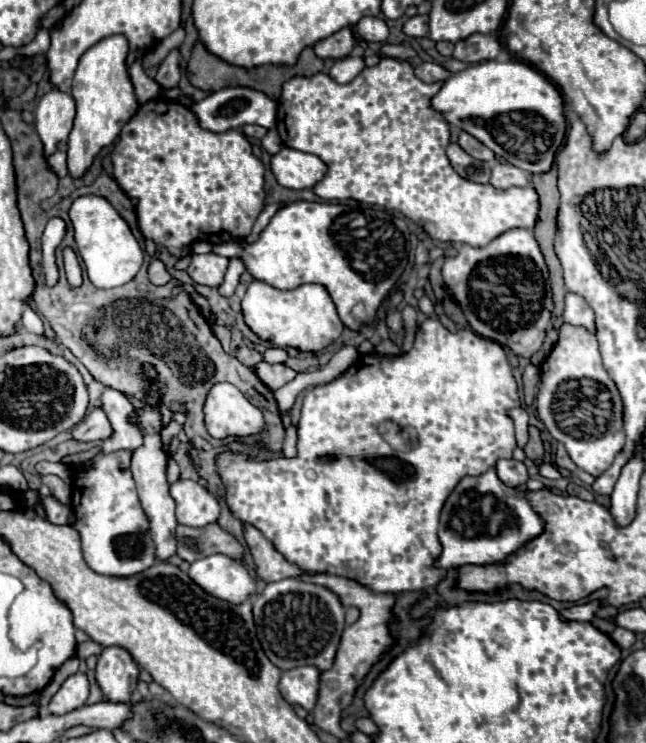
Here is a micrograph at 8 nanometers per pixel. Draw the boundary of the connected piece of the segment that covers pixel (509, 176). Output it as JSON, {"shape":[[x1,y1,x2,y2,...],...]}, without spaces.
{"shape":[[495,164,489,180,495,188,513,188,513,186,529,186,529,174,511,164]]}

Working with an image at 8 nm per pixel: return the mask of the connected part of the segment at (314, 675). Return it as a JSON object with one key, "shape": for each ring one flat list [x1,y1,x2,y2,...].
{"shape":[[301,666,291,672,283,672,279,690,289,704,299,704,305,710,313,710,319,692,321,672,313,666]]}

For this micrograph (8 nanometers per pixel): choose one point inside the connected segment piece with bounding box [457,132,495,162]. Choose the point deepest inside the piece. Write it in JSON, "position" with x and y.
{"position":[472,146]}

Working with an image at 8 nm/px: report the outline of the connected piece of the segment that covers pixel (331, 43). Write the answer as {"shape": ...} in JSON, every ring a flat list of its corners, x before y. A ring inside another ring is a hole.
{"shape":[[343,28,339,32,335,32,333,36,325,38,325,40,319,40,313,50,319,58,333,58,333,60,339,60,339,58,345,58,349,56,349,52,353,50,355,46,355,40,353,40,353,34,351,34,351,28]]}

